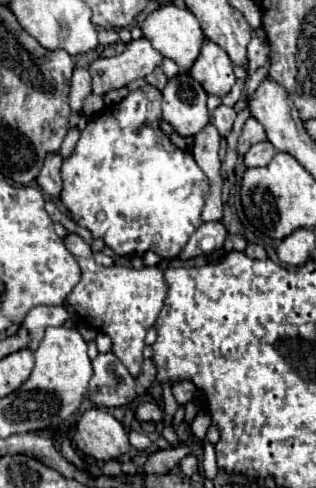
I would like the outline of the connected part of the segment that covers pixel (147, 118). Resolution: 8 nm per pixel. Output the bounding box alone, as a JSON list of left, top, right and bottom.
[62,85,210,259]

